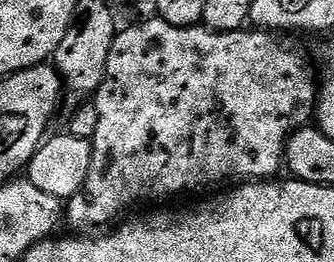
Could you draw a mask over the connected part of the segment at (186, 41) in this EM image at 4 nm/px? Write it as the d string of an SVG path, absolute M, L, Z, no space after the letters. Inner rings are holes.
M159 17L151 18L145 23L136 23L125 31L124 28L117 30L114 45L110 45L110 61L106 61L106 77L102 77L102 85L94 92L94 102L98 109L98 129L90 140L92 145L90 173L86 177L86 185L82 185L82 189L78 189L78 193L74 193L74 197L66 203L66 223L76 230L73 232L92 233L97 229L107 228L121 217L127 216L131 212L128 210L135 203L172 199L183 191L200 191L203 187L212 187L215 183L226 182L227 179L236 179L232 181L271 180L279 176L276 174L279 173L280 167L282 171L285 166L286 148L292 132L298 127L305 126L313 118L318 91L314 86L314 79L312 83L312 75L308 72L308 63L304 60L303 53L294 44L279 43L275 39L277 36L267 30L212 31L203 25L175 27Z

